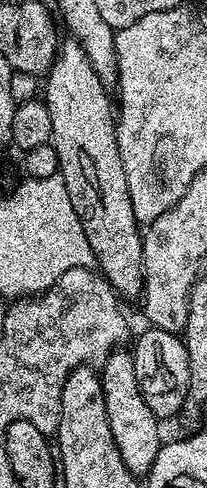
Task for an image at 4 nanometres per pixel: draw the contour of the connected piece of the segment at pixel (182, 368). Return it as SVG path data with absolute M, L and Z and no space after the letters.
M146 327L146 330L133 338L134 370L136 383L140 383L140 395L144 395L144 403L159 419L174 417L183 412L186 404L186 392L190 386L188 371L188 351L186 342L177 333L169 333L163 329Z

